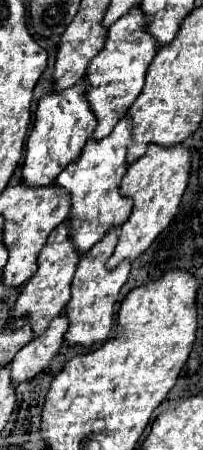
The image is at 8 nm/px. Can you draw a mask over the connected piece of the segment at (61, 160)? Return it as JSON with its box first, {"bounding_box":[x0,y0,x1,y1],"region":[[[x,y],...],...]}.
{"bounding_box":[23,78,97,186],"region":[[[83,78],[75,86],[61,90],[61,92],[49,92],[39,100],[37,112],[35,112],[35,124],[27,138],[27,152],[25,152],[25,164],[23,164],[23,180],[29,186],[47,186],[51,184],[59,172],[81,154],[81,148],[85,146],[87,138],[93,134],[97,120],[91,108],[87,106],[87,80]]]}

